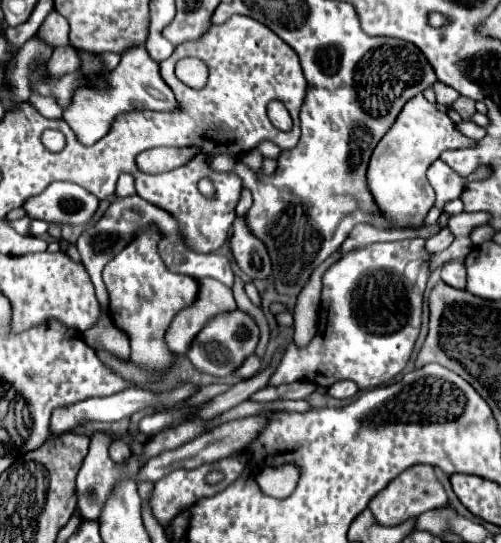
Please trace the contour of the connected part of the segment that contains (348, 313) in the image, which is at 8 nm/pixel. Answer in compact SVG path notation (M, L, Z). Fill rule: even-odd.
M407 238L397 242L375 242L351 254L343 254L323 276L319 328L307 348L289 344L281 358L281 364L271 374L267 386L281 386L295 380L309 380L313 384L329 388L339 380L353 380L361 390L377 388L393 380L407 364L415 340L421 330L421 306L423 292L429 278L429 254L423 248L423 238Z

